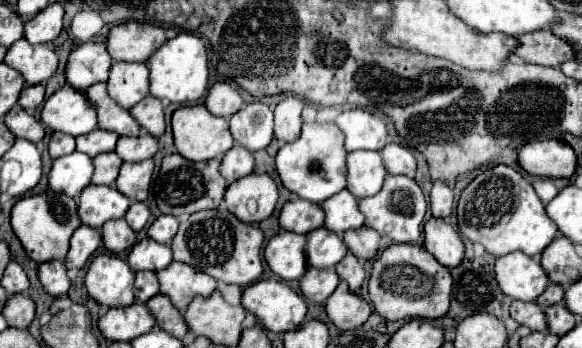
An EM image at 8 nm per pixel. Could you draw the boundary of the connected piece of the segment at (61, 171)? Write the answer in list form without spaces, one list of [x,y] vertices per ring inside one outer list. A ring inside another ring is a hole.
[[[73,151],[71,155],[59,157],[53,161],[49,173],[49,187],[53,191],[63,191],[71,197],[77,197],[93,177],[93,159],[85,153]]]

